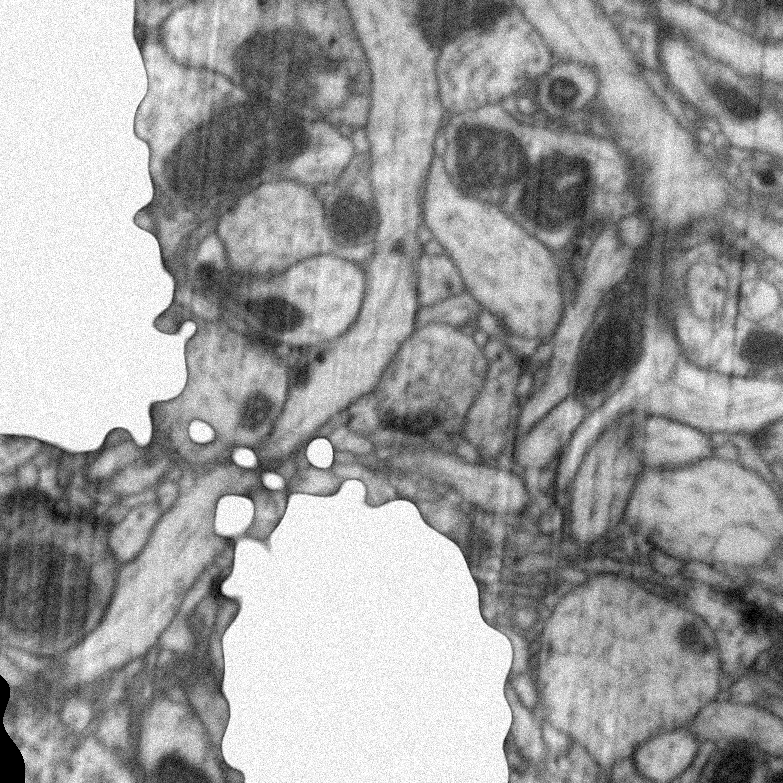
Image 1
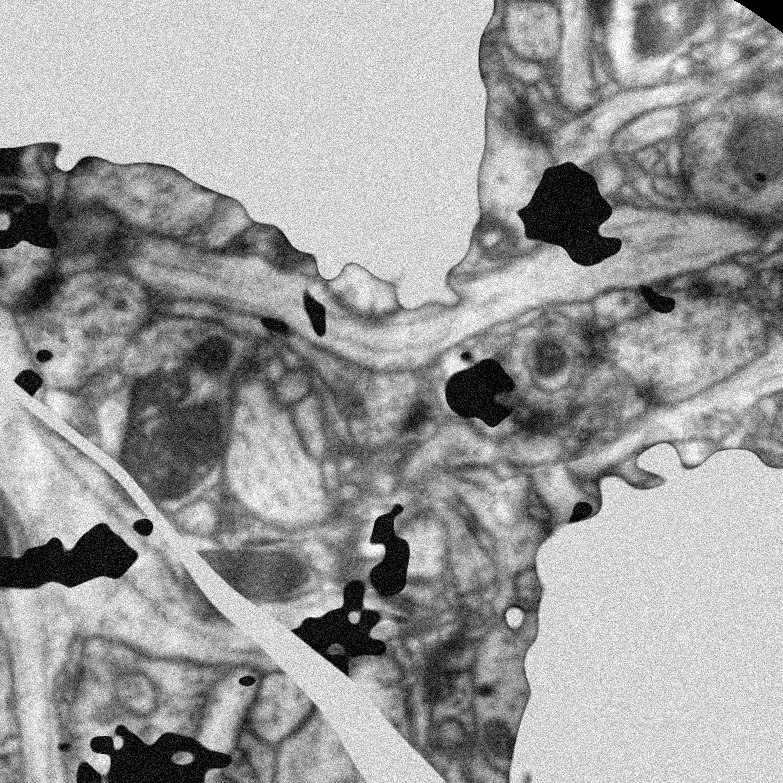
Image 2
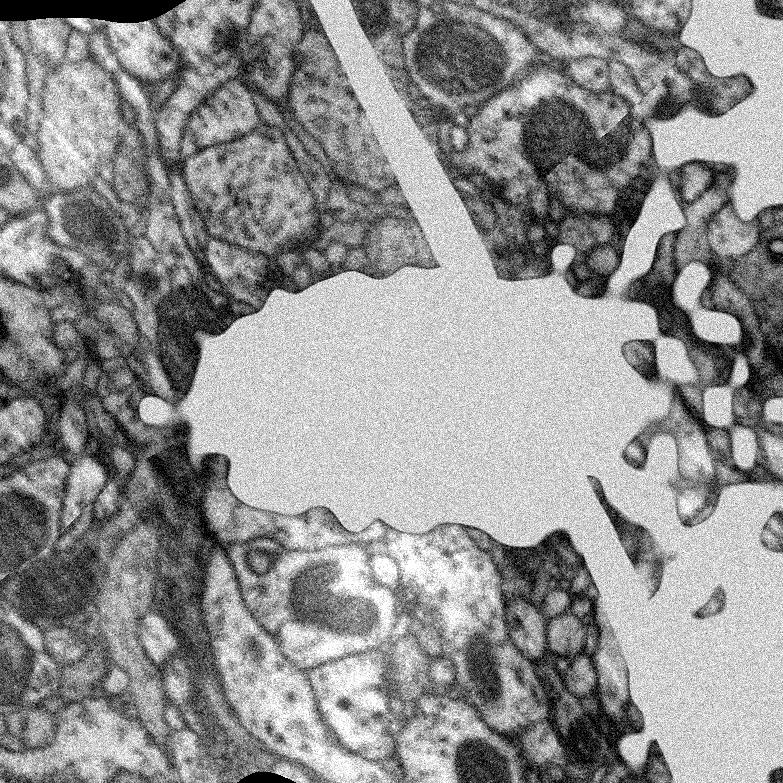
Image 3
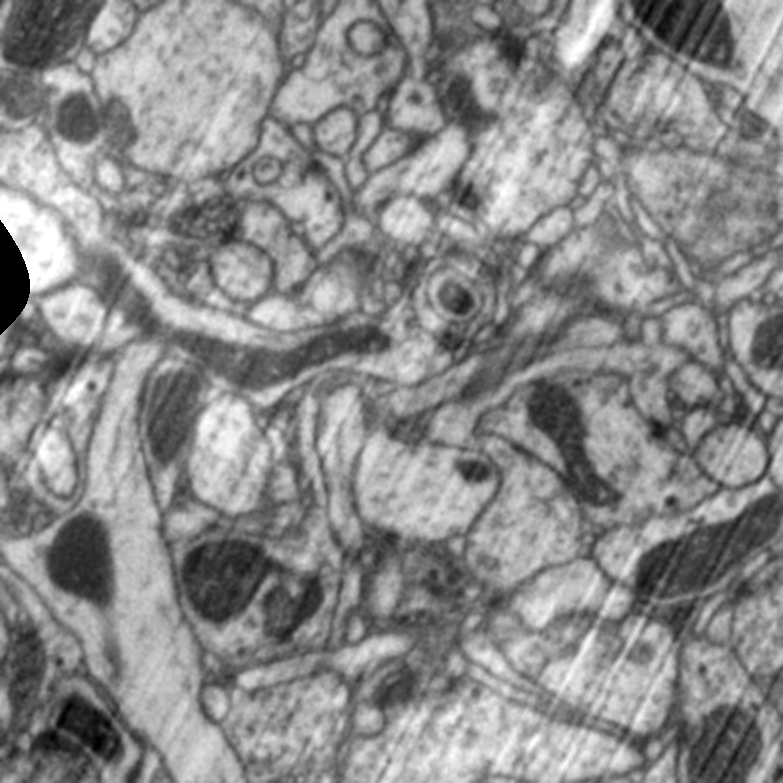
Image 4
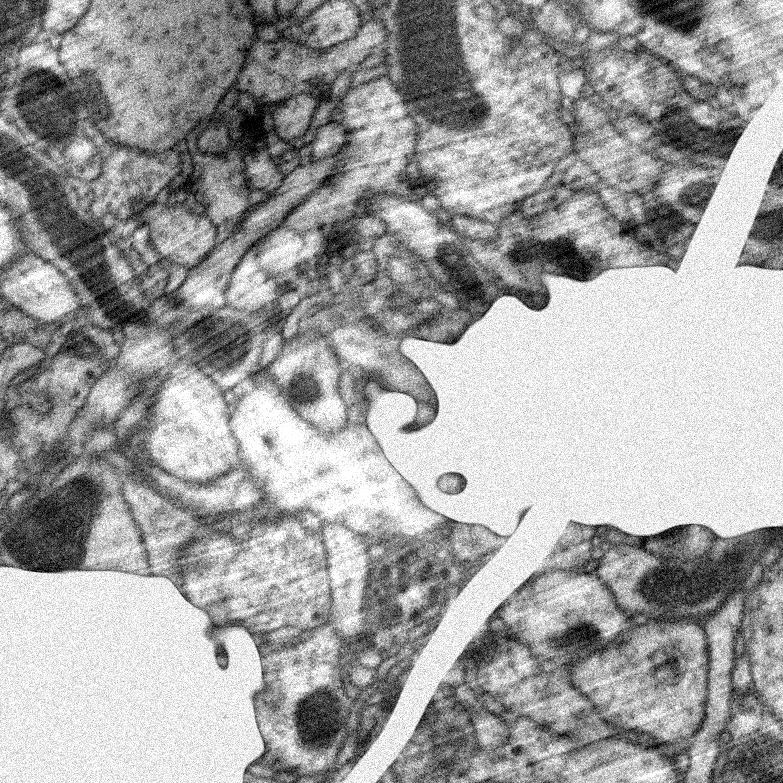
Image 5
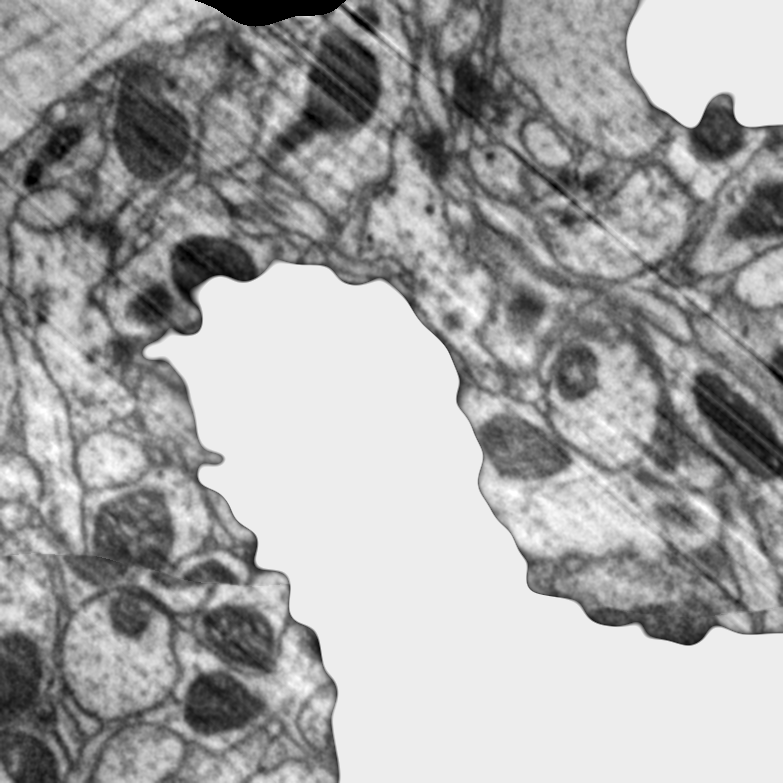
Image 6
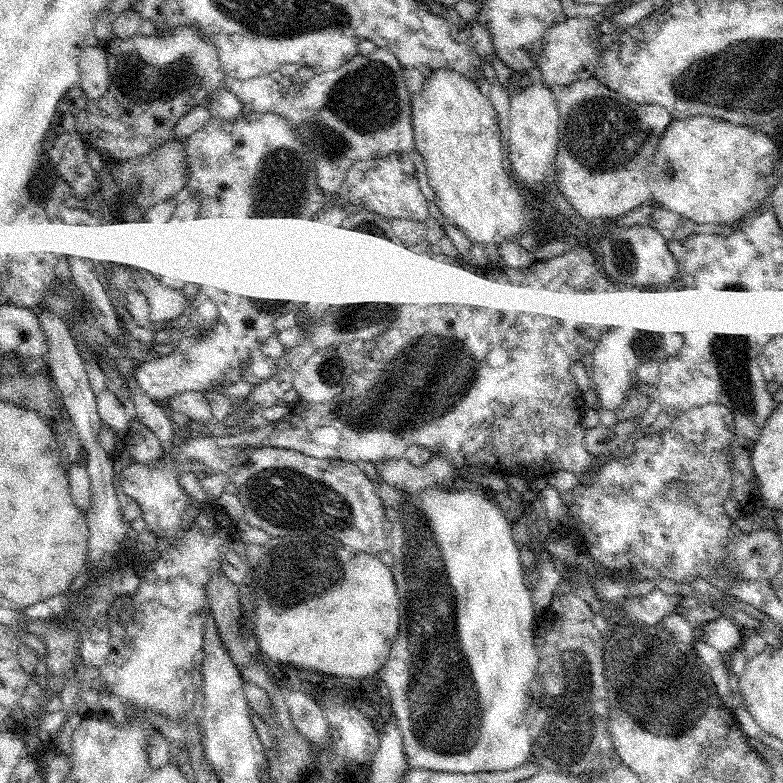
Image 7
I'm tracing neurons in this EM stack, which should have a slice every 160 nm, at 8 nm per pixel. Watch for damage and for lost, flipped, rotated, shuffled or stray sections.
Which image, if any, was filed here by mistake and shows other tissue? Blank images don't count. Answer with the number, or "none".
3

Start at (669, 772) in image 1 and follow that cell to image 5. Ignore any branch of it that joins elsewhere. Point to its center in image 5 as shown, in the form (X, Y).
(67, 0)

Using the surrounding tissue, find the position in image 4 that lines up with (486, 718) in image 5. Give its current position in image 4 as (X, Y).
(471, 709)

